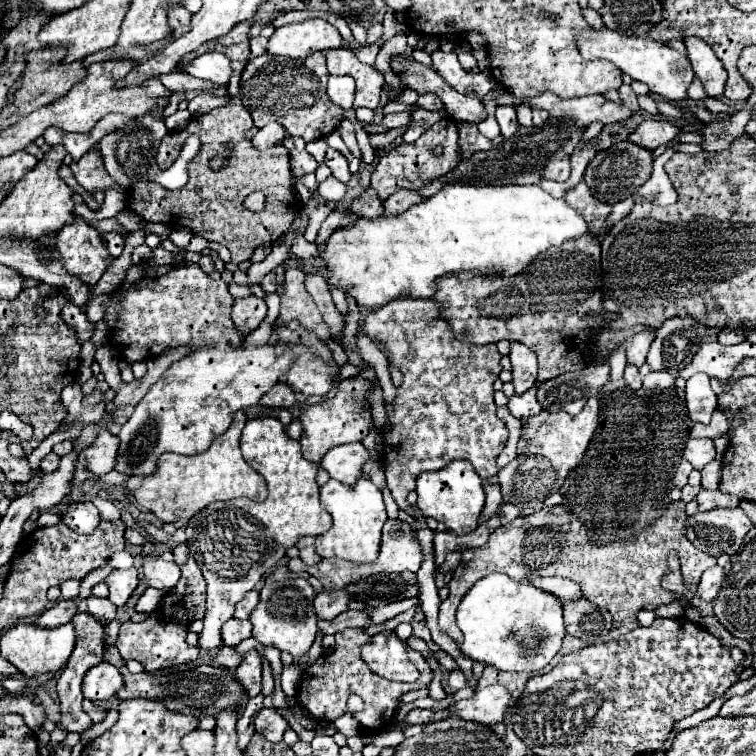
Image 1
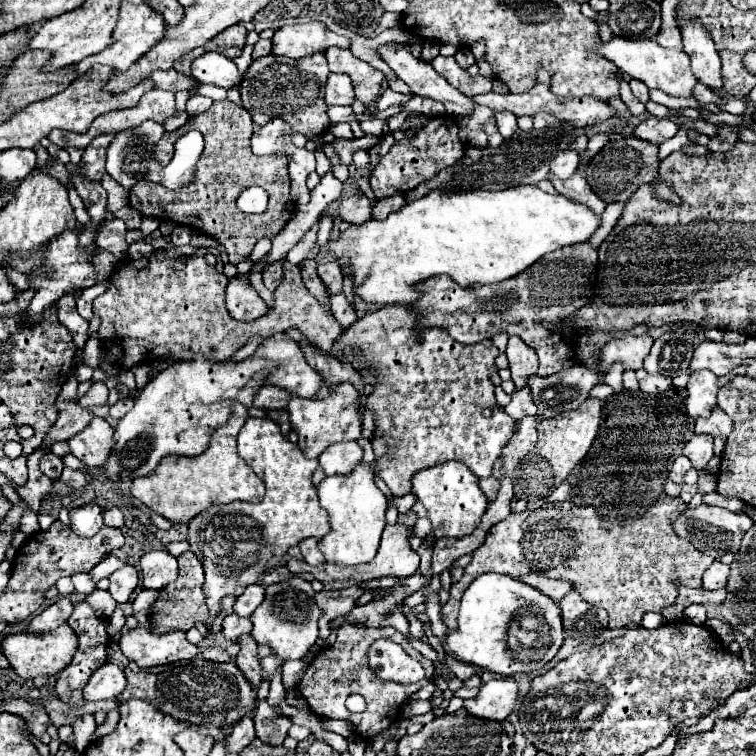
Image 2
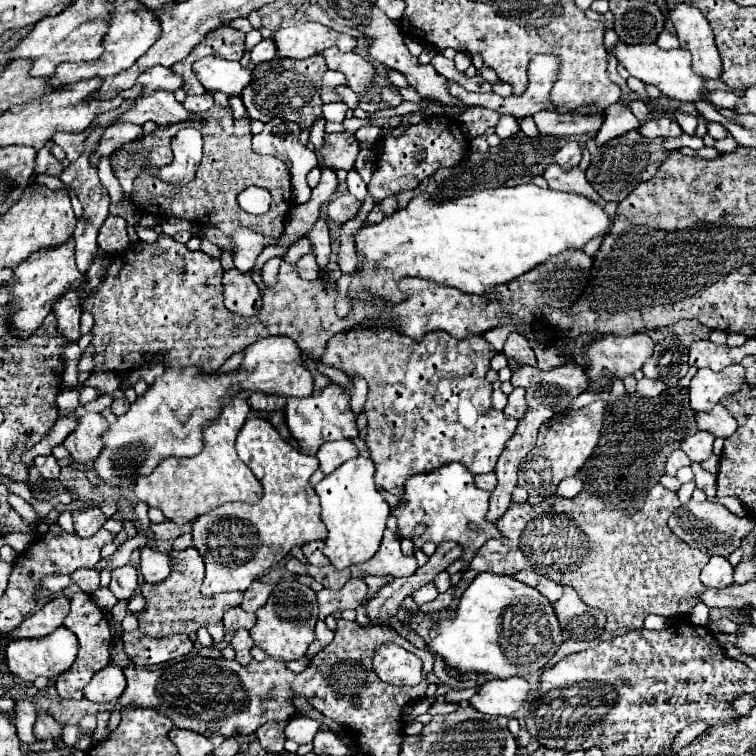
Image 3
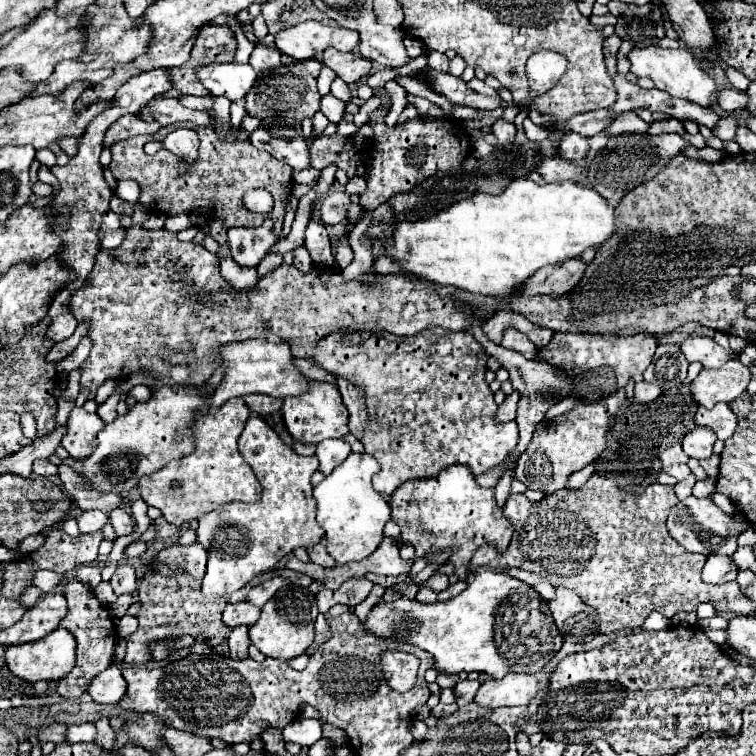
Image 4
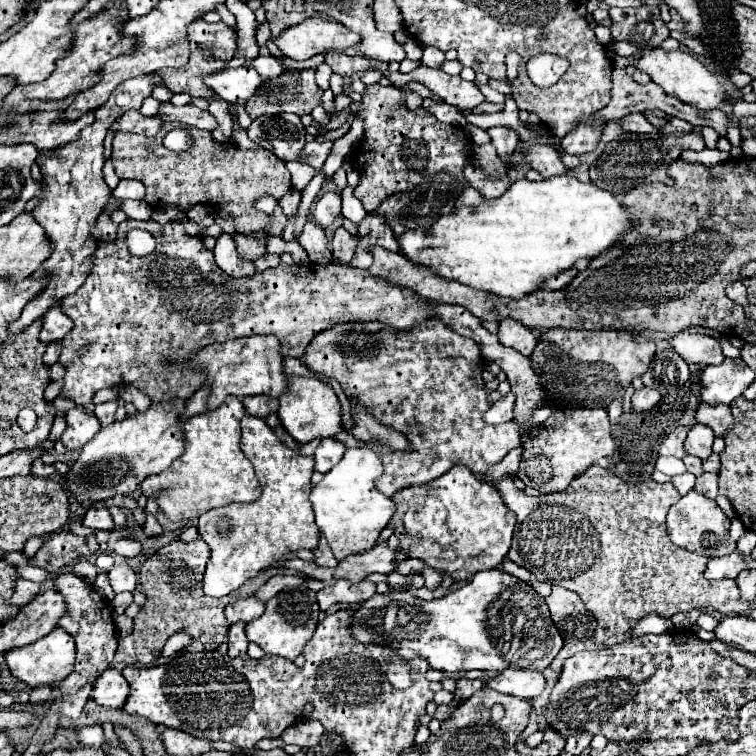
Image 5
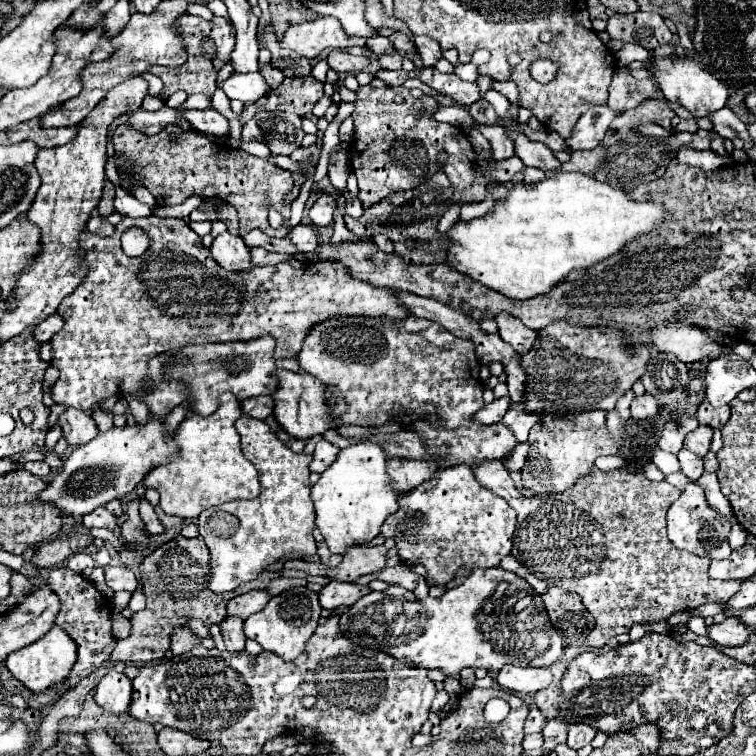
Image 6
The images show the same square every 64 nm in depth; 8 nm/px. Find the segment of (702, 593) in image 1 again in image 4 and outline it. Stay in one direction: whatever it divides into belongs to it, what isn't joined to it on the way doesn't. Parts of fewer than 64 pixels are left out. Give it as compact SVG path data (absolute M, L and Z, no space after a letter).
M708 556L702 568L702 580L706 584L724 584L736 580L738 566L732 562L730 556Z

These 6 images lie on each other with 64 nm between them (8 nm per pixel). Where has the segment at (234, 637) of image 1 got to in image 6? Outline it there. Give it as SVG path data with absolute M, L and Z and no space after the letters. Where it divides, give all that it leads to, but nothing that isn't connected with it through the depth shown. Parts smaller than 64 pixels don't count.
M252 590L246 594L240 594L236 598L232 598L226 606L228 616L238 616L242 620L246 620L248 616L262 612L262 608L268 604L270 594L266 594L266 590Z

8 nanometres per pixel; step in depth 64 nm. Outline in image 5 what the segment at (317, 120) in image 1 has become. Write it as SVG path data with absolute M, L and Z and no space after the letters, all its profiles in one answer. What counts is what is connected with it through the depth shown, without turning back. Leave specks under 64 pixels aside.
M316 68L284 70L278 78L264 80L258 92L246 102L246 112L250 118L280 112L310 114L322 98L322 90L314 82L314 72Z

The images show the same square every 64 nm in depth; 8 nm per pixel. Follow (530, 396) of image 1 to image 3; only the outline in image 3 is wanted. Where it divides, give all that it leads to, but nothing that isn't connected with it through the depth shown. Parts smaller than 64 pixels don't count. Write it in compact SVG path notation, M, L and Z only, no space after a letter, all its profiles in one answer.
M514 388L514 392L508 396L508 404L504 408L504 414L510 416L510 418L520 420L526 410L528 410L528 406L526 406L526 390L524 388Z

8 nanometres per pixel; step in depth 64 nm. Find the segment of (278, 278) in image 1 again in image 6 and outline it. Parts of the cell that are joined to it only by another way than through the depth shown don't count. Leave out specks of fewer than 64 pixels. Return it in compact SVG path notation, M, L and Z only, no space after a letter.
M250 248L250 254L252 254L254 266L270 266L270 264L278 264L278 262L288 260L286 254L272 254L272 252L266 252L264 248Z

